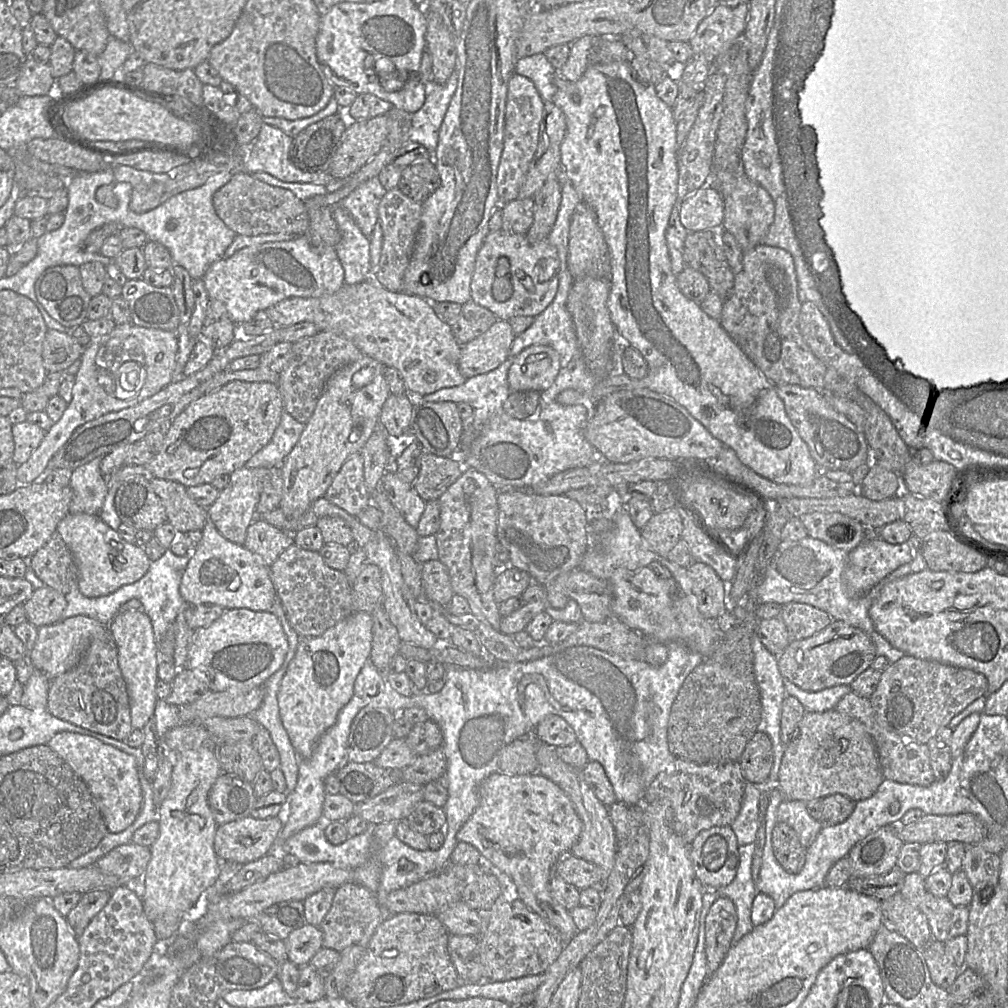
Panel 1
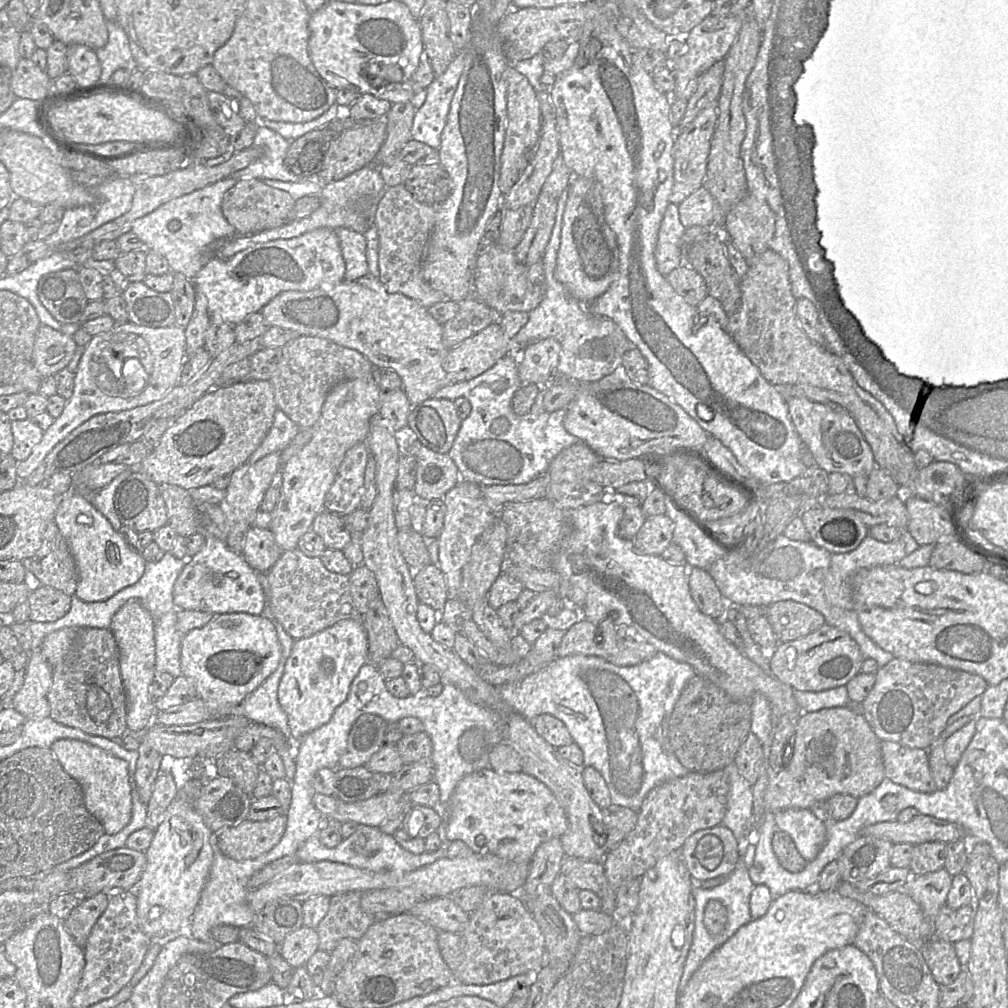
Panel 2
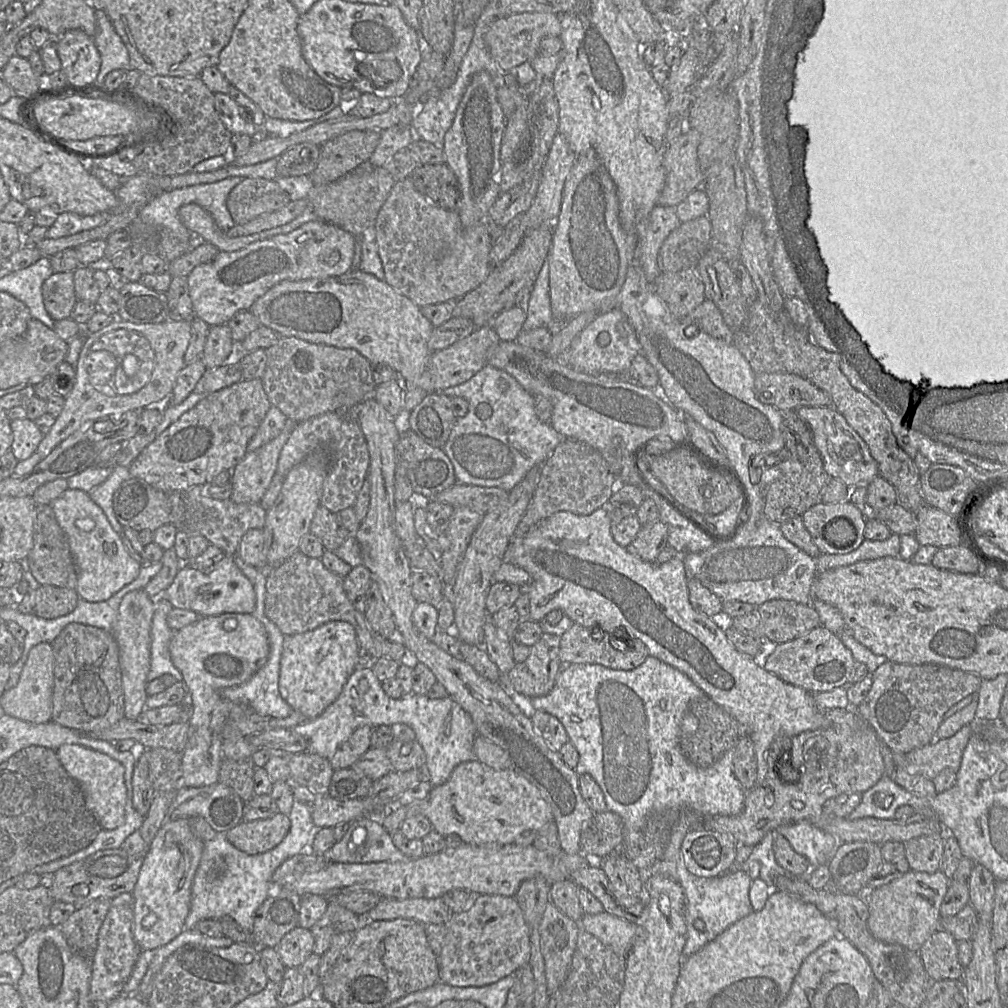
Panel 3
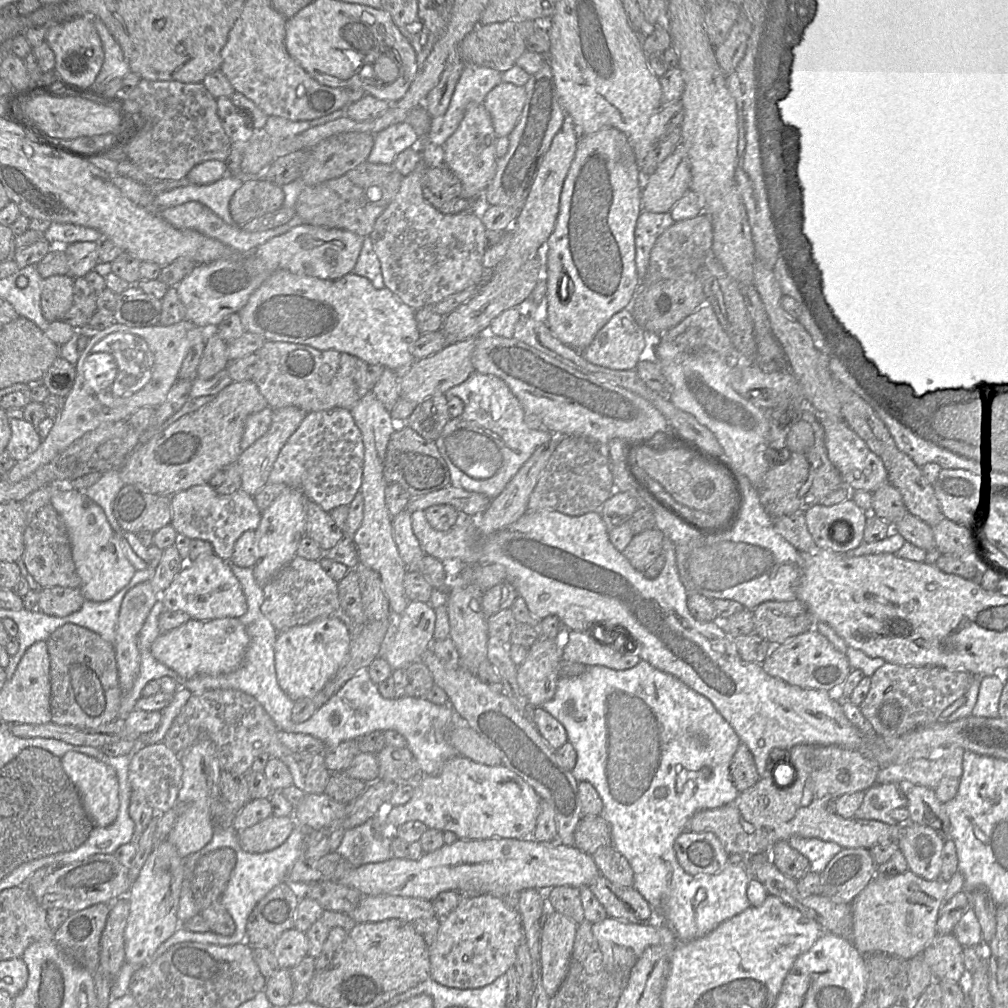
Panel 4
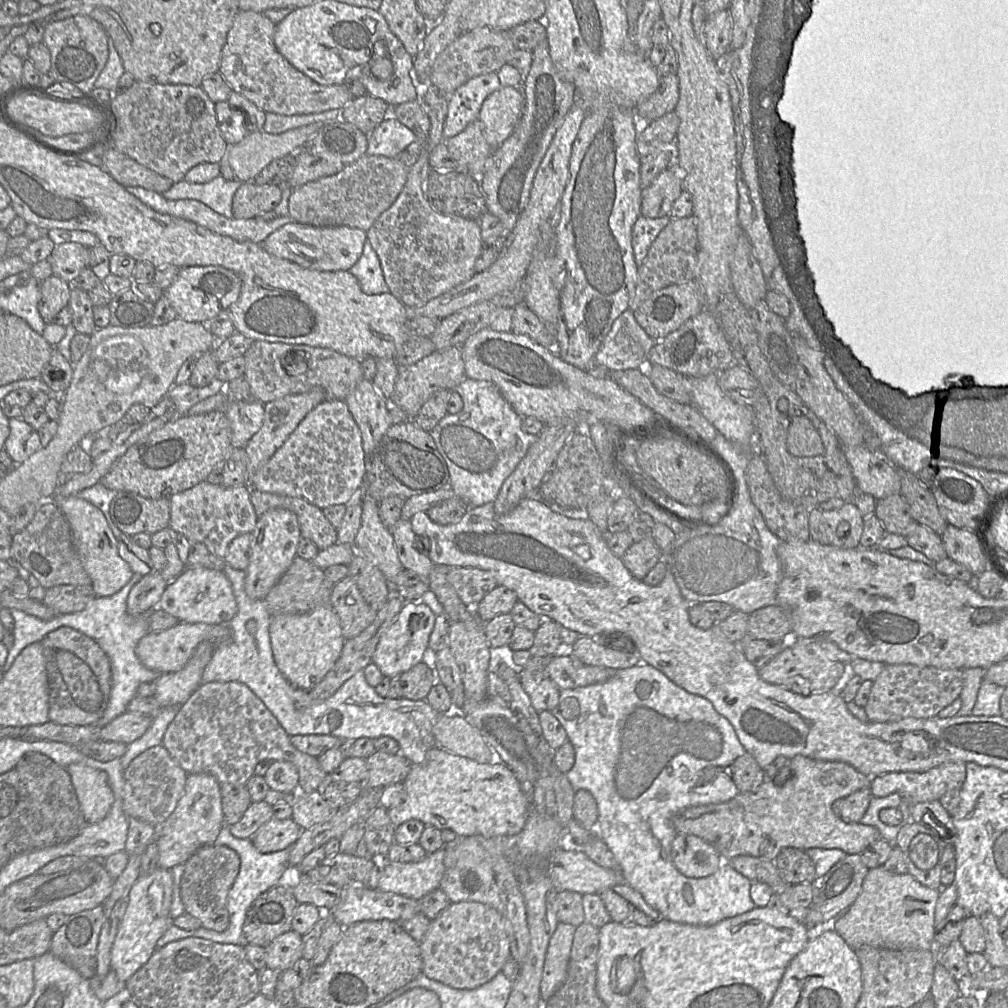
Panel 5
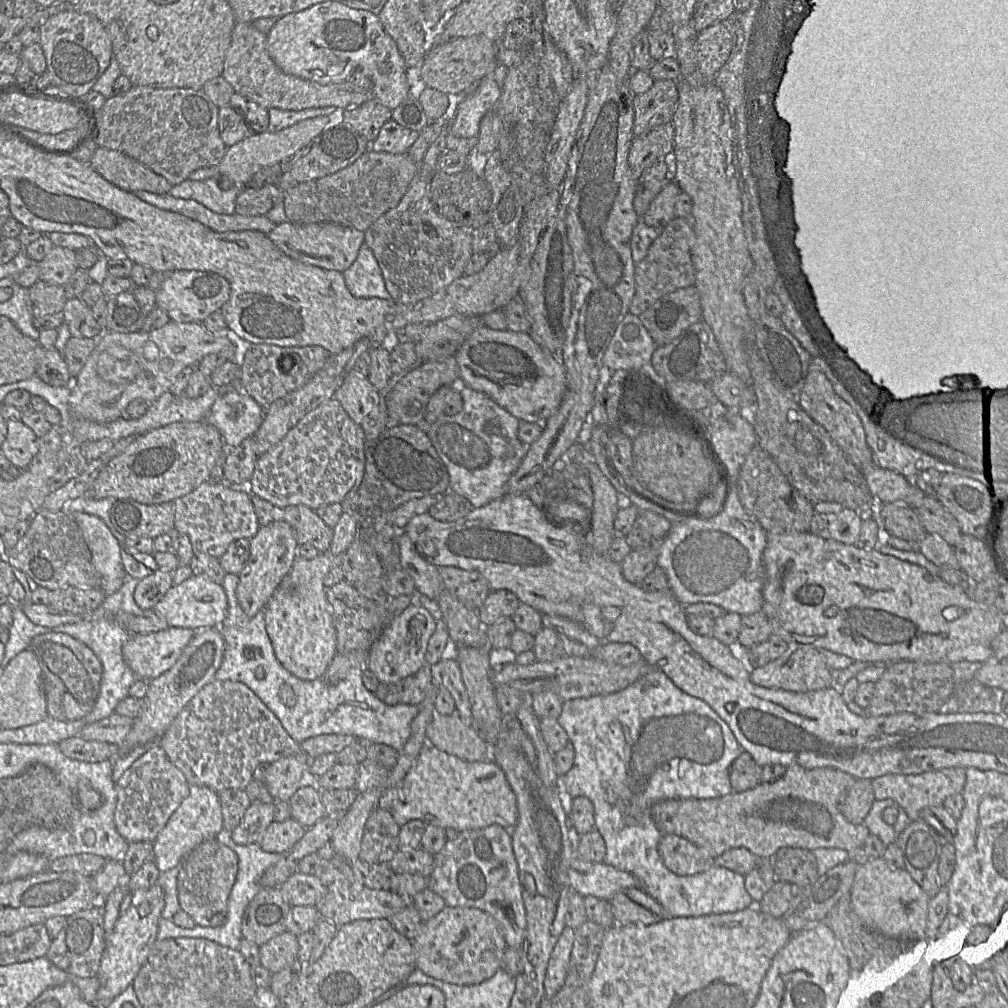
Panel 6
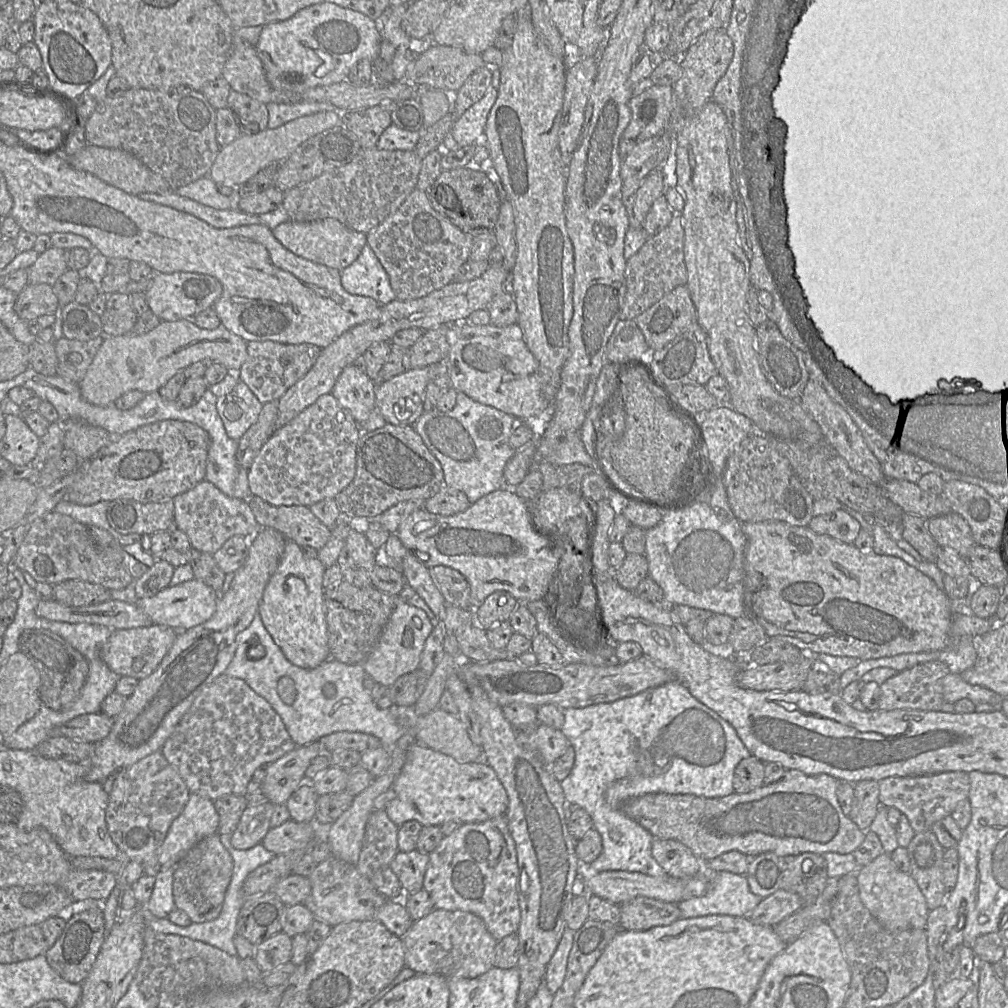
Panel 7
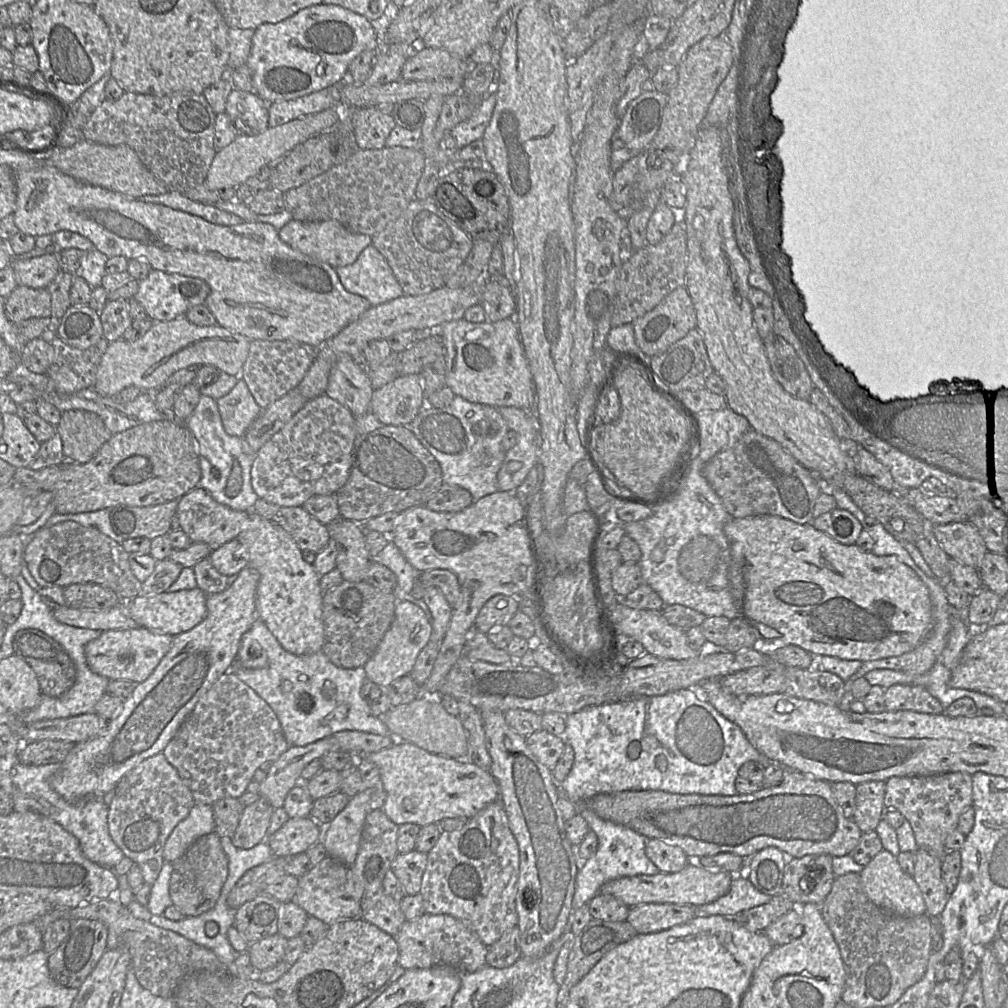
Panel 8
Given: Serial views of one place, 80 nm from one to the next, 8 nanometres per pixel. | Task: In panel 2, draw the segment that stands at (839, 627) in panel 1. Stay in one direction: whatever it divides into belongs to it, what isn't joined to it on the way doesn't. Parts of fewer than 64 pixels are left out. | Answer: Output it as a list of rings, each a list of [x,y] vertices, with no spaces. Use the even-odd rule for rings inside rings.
[[[824,624],[809,635],[778,643],[768,660],[769,672],[799,691],[819,692],[847,683],[860,673],[864,656],[857,642],[845,631]]]

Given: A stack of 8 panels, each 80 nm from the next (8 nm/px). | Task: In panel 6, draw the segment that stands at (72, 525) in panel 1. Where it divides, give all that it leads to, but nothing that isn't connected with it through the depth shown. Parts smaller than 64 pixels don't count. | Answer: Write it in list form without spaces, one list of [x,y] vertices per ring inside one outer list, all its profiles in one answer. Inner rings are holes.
[[[73,512],[70,516],[79,527],[92,564],[101,577],[100,589],[105,596],[115,593],[127,577],[120,558],[119,542],[97,516],[83,512]]]

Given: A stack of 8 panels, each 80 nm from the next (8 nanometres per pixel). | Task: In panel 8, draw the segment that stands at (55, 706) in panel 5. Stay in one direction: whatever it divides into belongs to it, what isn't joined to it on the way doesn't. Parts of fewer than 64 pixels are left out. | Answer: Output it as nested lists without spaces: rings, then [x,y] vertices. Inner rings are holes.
[[[22,629],[12,641],[14,654],[33,669],[39,682],[41,694],[58,697],[66,693],[76,681],[76,667],[65,649],[54,639],[38,629]]]

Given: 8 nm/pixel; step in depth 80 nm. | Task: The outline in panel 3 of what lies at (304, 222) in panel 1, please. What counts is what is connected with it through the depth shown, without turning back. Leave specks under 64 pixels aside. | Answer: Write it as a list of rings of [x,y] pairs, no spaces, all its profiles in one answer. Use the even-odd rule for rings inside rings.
[[[244,178],[228,194],[226,206],[235,224],[284,207],[291,201],[288,193],[274,180]]]

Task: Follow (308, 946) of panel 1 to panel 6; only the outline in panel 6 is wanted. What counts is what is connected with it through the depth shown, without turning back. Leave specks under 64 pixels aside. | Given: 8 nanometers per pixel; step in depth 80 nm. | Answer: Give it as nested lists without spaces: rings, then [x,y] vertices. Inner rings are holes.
[[[285,931],[259,946],[260,964],[272,974],[298,959],[298,937]]]

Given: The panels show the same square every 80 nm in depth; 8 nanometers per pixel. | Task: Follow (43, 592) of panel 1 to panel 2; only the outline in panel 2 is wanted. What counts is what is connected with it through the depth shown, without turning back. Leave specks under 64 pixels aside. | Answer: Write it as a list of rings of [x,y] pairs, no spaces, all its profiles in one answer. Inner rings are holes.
[[[41,585],[30,591],[27,600],[30,607],[30,621],[54,622],[69,612],[72,596],[61,590]]]

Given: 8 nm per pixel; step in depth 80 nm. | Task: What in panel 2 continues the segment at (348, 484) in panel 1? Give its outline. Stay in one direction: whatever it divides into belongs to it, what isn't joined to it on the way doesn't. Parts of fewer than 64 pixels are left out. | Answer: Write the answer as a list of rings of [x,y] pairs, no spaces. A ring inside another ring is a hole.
[[[366,442],[357,443],[346,452],[326,494],[325,510],[346,516],[361,507],[365,468],[369,456]]]

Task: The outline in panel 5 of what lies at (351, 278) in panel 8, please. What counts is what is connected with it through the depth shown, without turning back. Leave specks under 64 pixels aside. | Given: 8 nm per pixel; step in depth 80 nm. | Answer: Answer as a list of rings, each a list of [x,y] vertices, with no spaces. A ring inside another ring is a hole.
[[[368,239],[364,243],[360,258],[348,271],[356,277],[365,294],[377,295],[389,292],[380,260]]]

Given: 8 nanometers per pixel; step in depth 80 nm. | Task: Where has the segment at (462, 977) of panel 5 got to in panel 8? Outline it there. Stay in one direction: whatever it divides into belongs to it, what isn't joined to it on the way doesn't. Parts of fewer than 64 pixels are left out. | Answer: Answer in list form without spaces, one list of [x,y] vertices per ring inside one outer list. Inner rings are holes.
[[[424,913],[417,919],[406,921],[395,938],[399,947],[398,965],[406,970],[447,965],[456,969],[460,974],[466,974],[473,973],[486,965],[488,947],[468,925],[448,914]]]

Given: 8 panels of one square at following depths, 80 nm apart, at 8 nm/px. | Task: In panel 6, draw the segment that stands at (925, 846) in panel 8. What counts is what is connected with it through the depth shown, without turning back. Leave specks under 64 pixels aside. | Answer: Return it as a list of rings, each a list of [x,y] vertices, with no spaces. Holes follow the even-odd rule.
[[[946,768],[917,775],[887,774],[872,780],[876,800],[894,800],[905,810],[911,821],[919,819],[924,809],[943,806],[945,800],[961,793],[966,784],[966,768]]]

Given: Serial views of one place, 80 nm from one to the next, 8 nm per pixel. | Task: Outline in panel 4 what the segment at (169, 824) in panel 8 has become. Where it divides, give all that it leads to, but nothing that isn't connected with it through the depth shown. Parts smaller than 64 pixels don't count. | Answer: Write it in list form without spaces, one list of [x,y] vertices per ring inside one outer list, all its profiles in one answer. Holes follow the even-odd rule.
[[[163,742],[142,747],[130,759],[128,781],[132,790],[142,791],[147,803],[156,814],[163,814],[171,809],[177,799],[183,767],[180,756],[169,749]]]

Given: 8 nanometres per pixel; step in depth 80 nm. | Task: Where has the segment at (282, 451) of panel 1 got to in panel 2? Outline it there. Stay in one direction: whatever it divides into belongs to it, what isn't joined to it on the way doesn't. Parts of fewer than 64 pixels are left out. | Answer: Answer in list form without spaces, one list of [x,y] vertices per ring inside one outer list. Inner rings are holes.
[[[281,409],[274,414],[273,424],[263,441],[249,456],[246,463],[254,463],[264,456],[284,450],[301,428],[293,422]]]

